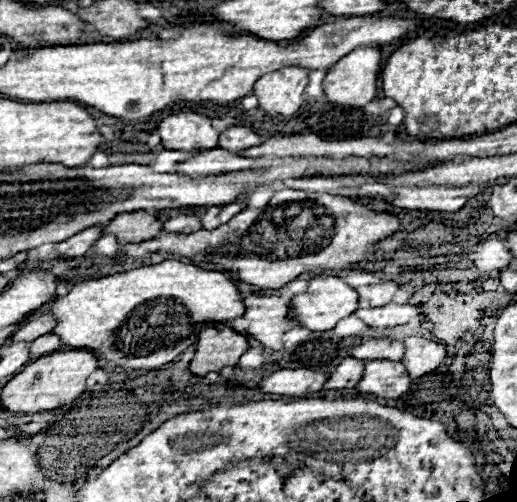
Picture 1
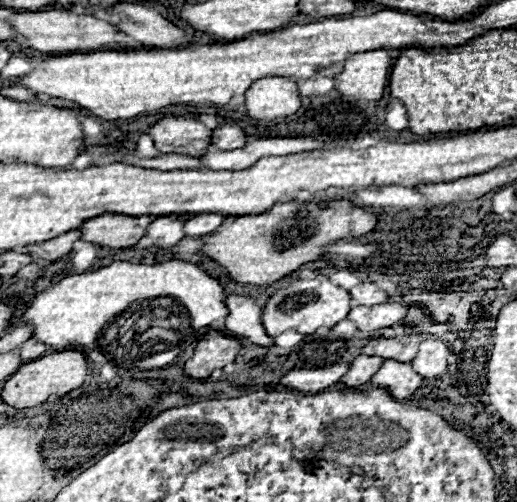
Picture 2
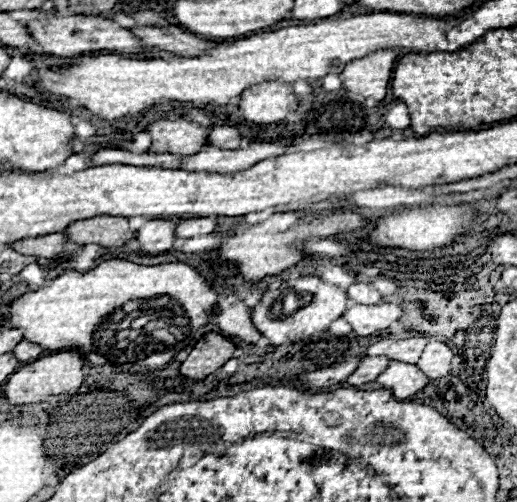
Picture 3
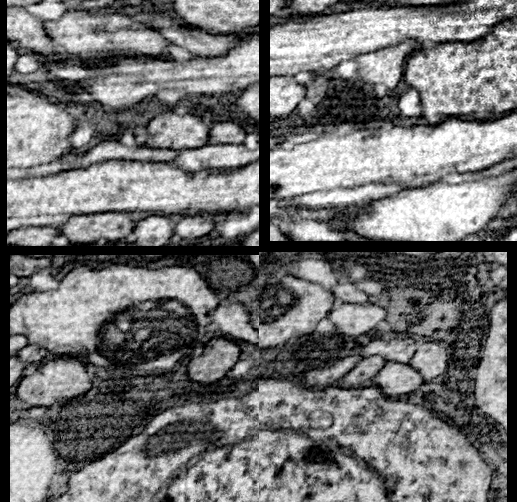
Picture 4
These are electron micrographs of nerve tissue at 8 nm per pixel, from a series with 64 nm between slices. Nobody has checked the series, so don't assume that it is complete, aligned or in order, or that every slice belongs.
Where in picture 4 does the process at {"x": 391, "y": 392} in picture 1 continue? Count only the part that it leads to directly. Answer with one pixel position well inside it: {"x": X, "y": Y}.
{"x": 396, "y": 378}

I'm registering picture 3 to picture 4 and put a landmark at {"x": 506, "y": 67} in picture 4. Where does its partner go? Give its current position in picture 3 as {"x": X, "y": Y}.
{"x": 495, "y": 77}

